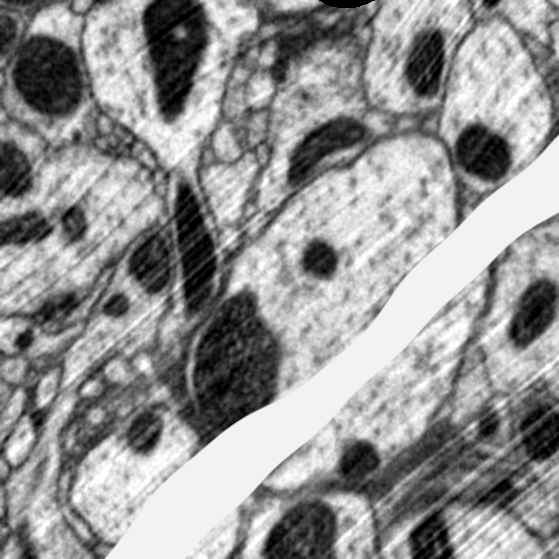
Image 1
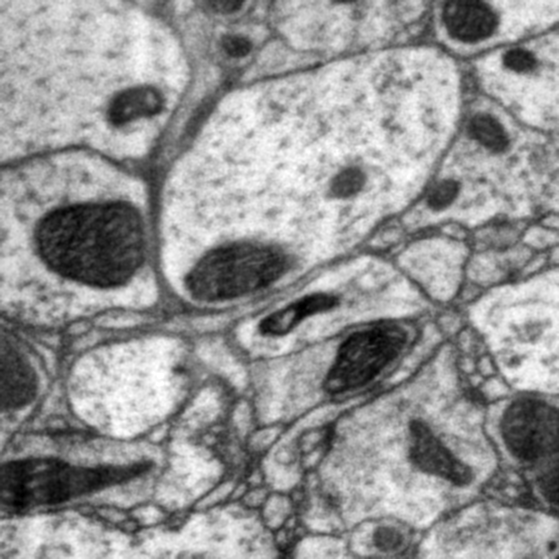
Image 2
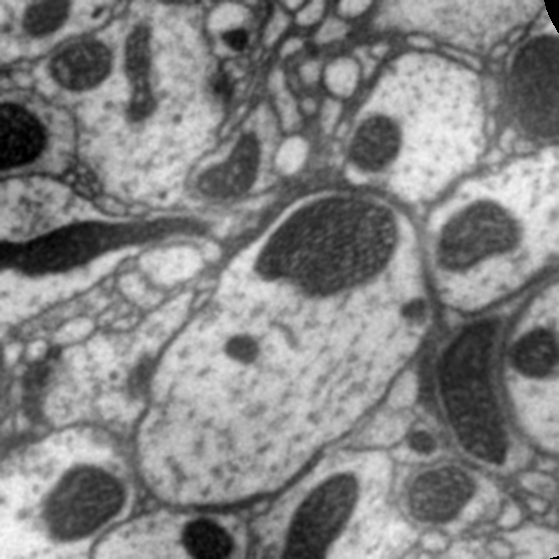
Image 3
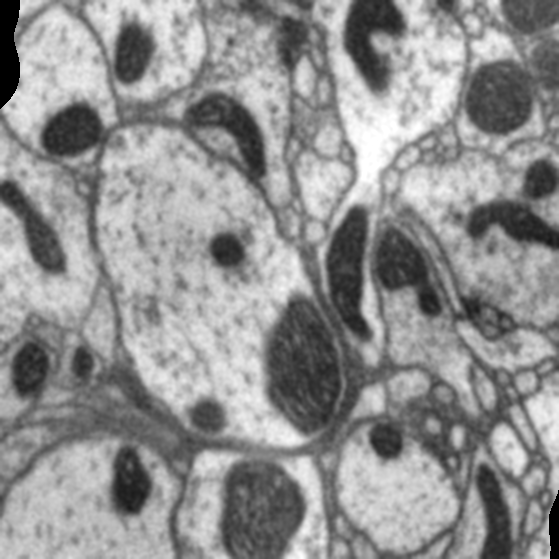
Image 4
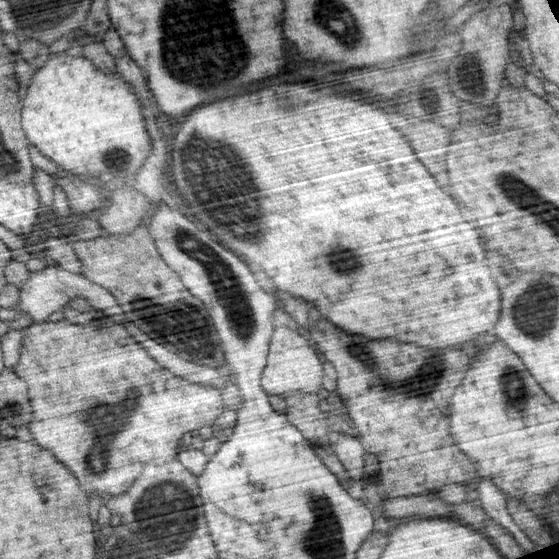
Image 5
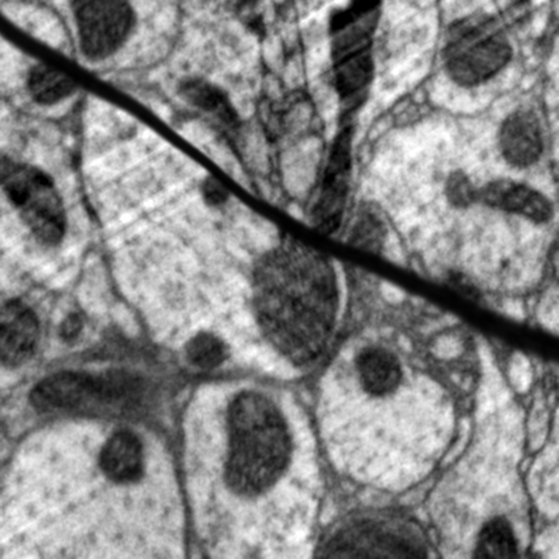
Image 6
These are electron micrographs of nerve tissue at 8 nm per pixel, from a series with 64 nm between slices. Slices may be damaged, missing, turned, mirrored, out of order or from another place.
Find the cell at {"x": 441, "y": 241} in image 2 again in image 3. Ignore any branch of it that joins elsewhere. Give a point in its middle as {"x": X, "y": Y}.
{"x": 166, "y": 266}

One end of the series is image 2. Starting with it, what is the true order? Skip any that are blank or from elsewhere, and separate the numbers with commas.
2, 5, 4, 1, 6, 3

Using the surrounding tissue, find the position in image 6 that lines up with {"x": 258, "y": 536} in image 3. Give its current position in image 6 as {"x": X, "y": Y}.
{"x": 40, "y": 135}

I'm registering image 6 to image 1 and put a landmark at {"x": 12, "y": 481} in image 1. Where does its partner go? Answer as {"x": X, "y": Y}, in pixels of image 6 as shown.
{"x": 519, "y": 412}

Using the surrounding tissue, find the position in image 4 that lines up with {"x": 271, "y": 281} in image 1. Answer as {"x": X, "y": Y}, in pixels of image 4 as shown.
{"x": 275, "y": 274}

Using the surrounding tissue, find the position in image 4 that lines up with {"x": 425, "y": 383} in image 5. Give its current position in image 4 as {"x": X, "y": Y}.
{"x": 204, "y": 107}

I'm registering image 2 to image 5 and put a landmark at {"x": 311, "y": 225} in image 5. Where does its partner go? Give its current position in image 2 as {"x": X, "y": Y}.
{"x": 309, "y": 202}

